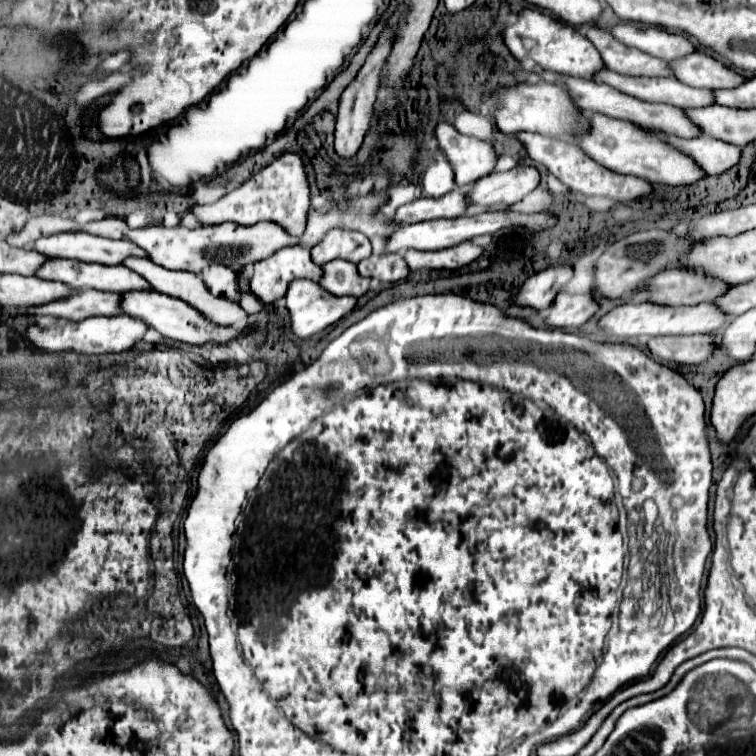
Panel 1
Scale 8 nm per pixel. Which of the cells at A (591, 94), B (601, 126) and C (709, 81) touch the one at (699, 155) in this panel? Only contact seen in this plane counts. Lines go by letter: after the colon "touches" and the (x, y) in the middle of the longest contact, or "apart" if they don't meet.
A: touches (676, 135)
B: touches (681, 151)
C: apart

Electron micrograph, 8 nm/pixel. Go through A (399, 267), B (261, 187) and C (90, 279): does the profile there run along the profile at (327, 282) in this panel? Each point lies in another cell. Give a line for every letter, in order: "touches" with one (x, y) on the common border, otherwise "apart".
A: touches (361, 274)
B: apart
C: apart

